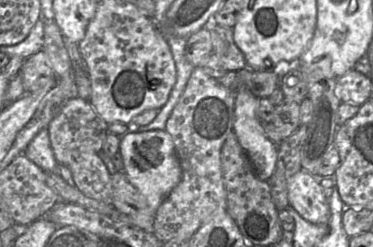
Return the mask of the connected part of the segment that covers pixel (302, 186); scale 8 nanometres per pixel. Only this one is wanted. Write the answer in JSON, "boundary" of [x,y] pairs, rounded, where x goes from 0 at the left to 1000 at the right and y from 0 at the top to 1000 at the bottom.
{"boundary":[[[807,684],[772,733],[775,830],[818,891],[877,911],[885,887],[882,810],[850,725]]]}

